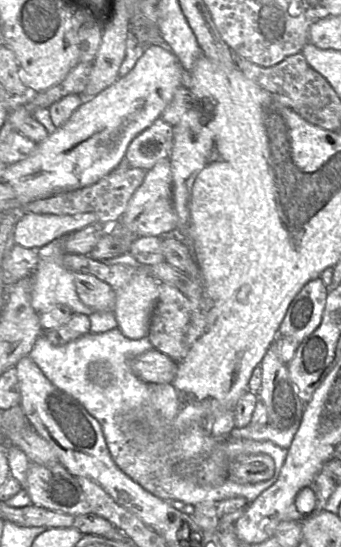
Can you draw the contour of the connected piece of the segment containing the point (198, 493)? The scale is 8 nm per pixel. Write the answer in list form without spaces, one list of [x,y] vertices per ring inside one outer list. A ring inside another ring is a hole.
[[[116,328],[100,334],[89,333],[63,345],[53,345],[42,335],[36,340],[28,356],[39,367],[43,375],[52,385],[77,400],[86,409],[86,411],[96,419],[102,428],[108,449],[116,465],[124,474],[155,497],[167,502],[179,501],[195,507],[197,504],[202,502],[218,503],[222,500],[233,497],[248,496],[249,498],[252,498],[253,495],[260,495],[263,491],[271,487],[276,481],[276,478],[278,479],[277,476],[272,476],[269,480],[253,484],[237,483],[228,478],[228,464],[231,460],[238,456],[237,444],[232,444],[232,442],[239,439],[271,441],[277,446],[288,449],[298,431],[302,418],[296,421],[288,429],[277,429],[268,424],[260,427],[252,427],[248,425],[244,428],[234,428],[229,434],[232,438],[229,436],[217,438],[216,444],[207,455],[196,456],[180,462],[181,467],[184,467],[187,471],[196,473],[202,478],[202,483],[206,482],[207,484],[198,483],[190,477],[177,475],[174,473],[174,466],[172,466],[173,463],[177,461],[174,455],[174,440],[177,436],[176,433],[179,430],[183,430],[183,428],[188,428],[188,426],[149,425],[146,420],[137,420],[138,412],[149,398],[150,387],[154,384],[148,384],[140,380],[134,374],[131,369],[131,360],[152,349],[153,346],[148,336],[139,340],[132,340],[125,337],[120,330]],[[93,363],[102,364],[111,374],[112,382],[108,386],[101,387],[91,380],[89,375],[89,366]]]

